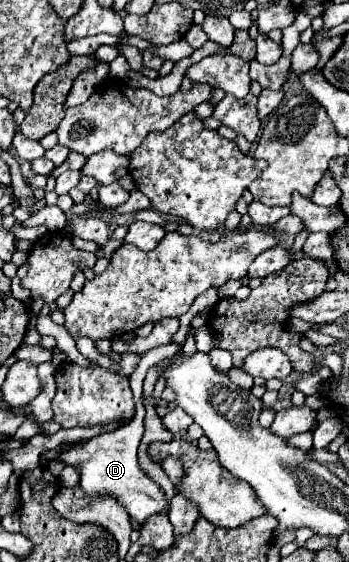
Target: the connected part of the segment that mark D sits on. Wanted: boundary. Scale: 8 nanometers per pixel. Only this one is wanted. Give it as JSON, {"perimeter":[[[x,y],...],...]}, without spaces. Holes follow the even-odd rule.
{"perimeter":[[[171,343],[155,347],[142,355],[137,368],[129,378],[136,407],[133,422],[129,422],[127,426],[121,426],[117,430],[97,434],[89,440],[61,444],[61,452],[57,456],[57,460],[61,460],[63,464],[79,470],[81,488],[85,490],[85,494],[113,494],[113,498],[117,498],[117,502],[121,502],[125,506],[125,510],[129,510],[131,518],[137,520],[139,524],[143,524],[147,520],[147,516],[169,508],[165,502],[163,490],[141,470],[141,466],[137,462],[137,444],[141,442],[141,436],[143,436],[143,418],[145,418],[145,408],[141,404],[143,382],[150,367],[156,365],[157,361],[174,356],[179,349],[178,344]],[[125,444],[135,444],[135,446],[125,446]]]}

